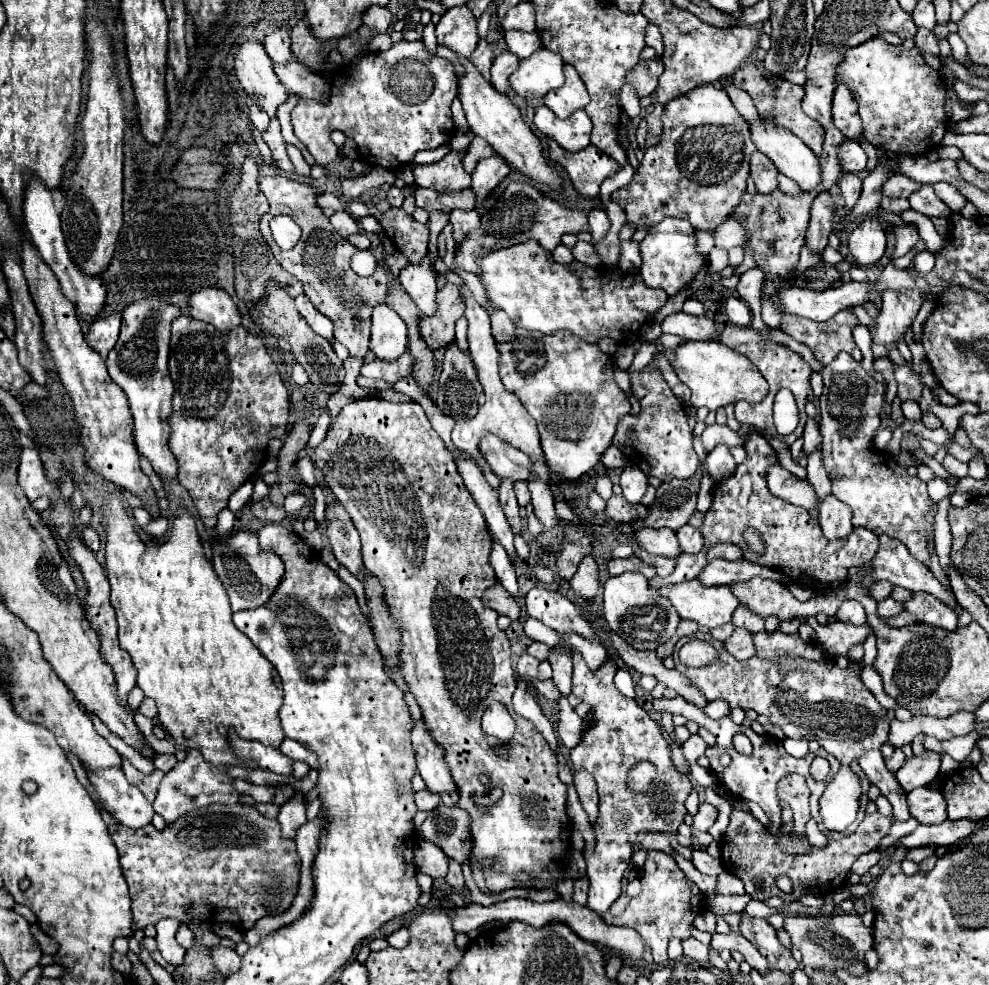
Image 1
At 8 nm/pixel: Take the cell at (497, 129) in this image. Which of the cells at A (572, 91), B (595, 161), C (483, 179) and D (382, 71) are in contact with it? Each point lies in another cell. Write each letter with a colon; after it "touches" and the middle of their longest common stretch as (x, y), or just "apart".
A: apart
B: touches (545, 155)
C: touches (504, 159)
D: touches (457, 86)

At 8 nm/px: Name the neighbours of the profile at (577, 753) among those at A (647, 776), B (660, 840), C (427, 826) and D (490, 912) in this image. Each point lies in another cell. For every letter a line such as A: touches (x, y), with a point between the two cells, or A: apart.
A: touches (634, 766)
B: touches (655, 831)
C: apart
D: touches (594, 911)

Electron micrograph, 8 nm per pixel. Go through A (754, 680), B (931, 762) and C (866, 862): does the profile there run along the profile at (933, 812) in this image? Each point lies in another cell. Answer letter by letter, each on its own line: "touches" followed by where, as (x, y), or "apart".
A: touches (907, 806)
B: touches (917, 787)
C: apart

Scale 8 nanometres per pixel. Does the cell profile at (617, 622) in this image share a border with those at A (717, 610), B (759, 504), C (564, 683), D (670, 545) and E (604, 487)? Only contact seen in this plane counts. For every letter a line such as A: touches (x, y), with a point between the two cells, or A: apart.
A: touches (670, 603)
B: touches (650, 585)
C: apart
D: apart
E: apart

